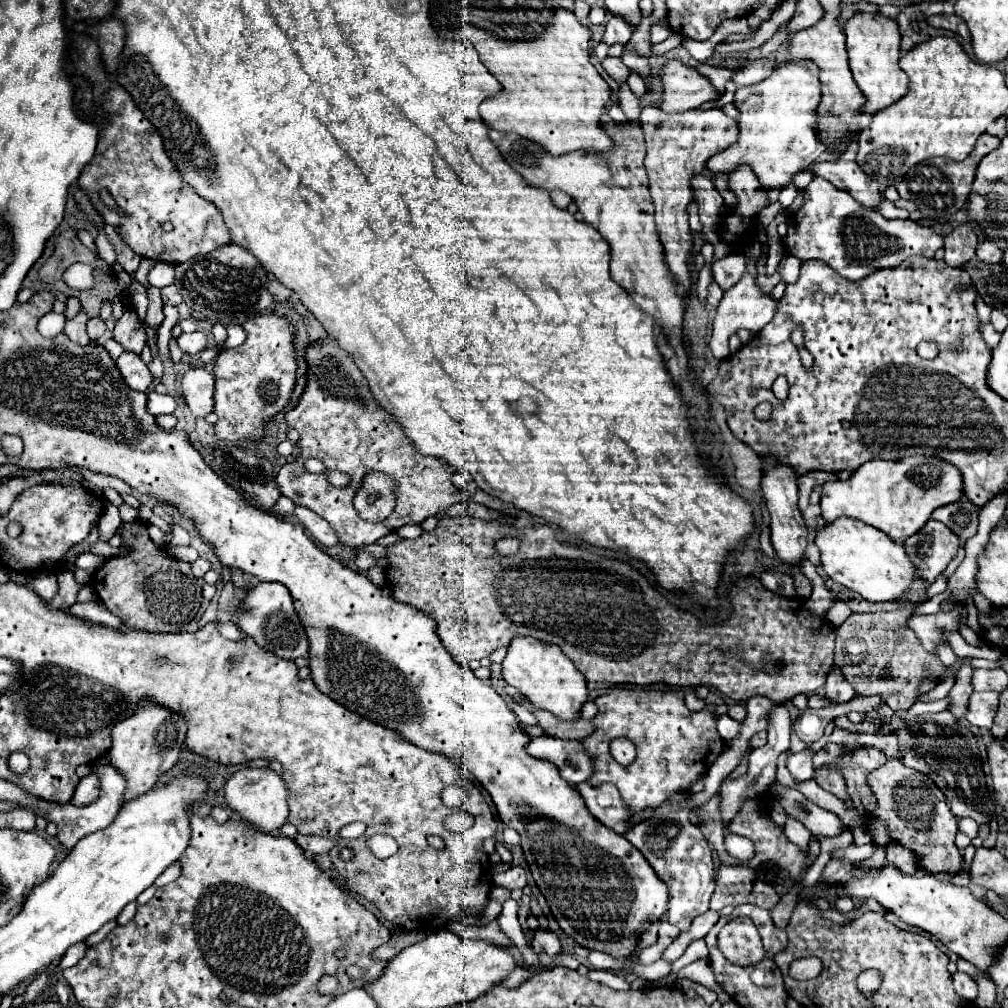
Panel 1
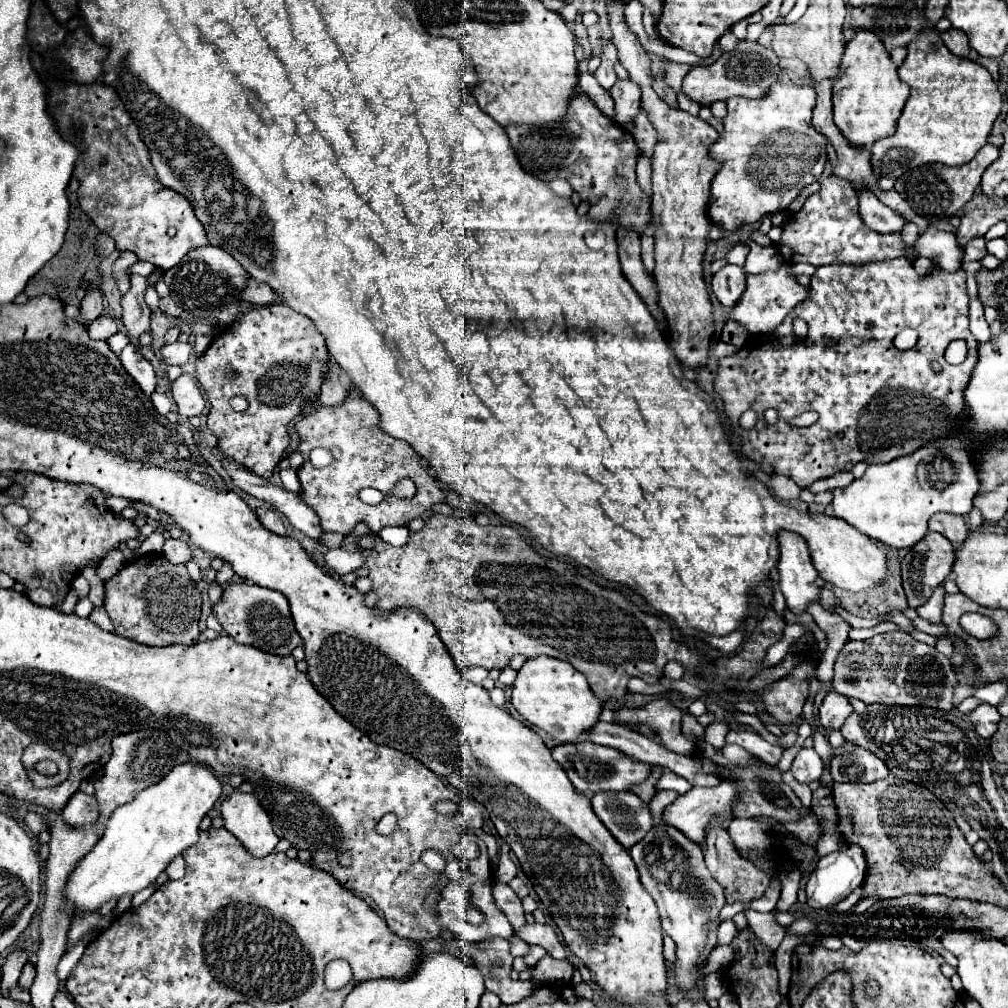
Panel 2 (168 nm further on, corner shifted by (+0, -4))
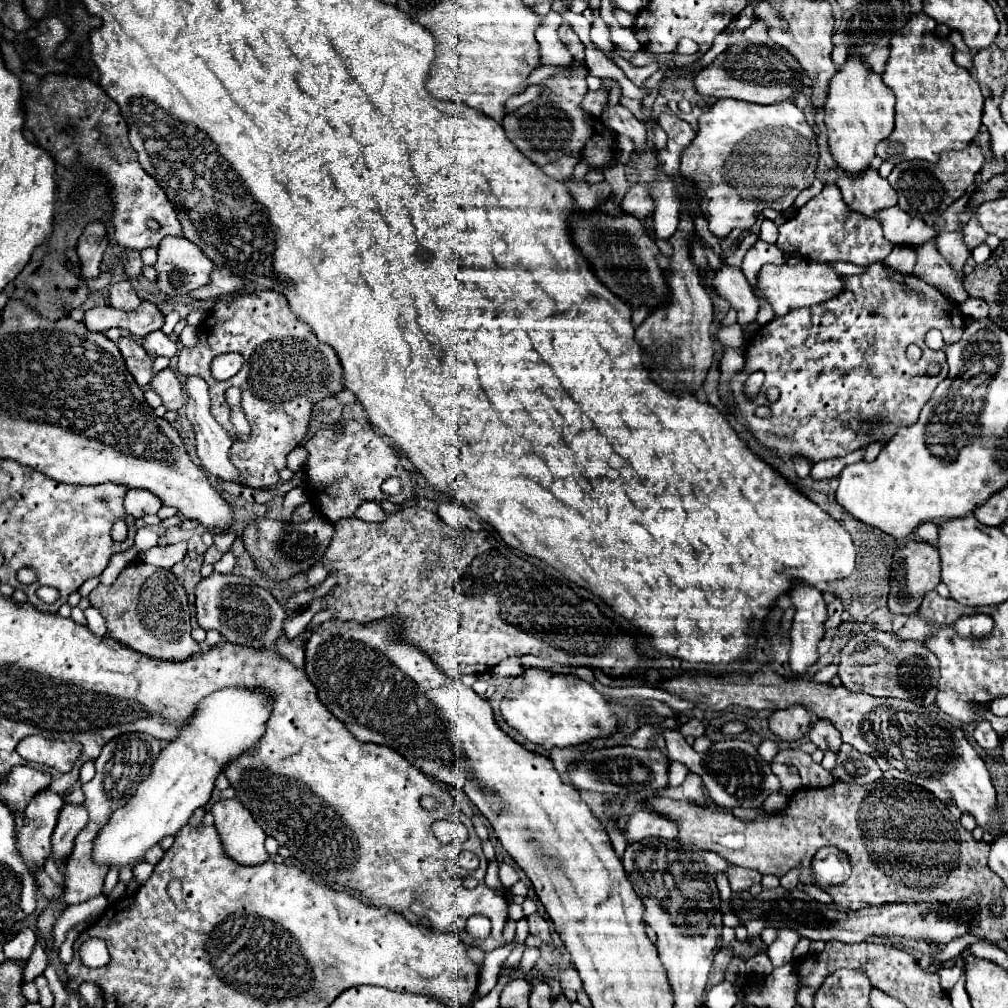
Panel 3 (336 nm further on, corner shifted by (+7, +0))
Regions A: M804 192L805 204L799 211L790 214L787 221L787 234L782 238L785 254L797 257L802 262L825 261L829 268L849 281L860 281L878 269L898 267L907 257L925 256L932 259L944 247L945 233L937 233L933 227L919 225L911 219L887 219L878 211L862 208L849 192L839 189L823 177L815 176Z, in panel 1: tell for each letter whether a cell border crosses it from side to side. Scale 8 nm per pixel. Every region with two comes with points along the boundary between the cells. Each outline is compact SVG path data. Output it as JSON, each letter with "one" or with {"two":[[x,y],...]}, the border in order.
{"A":"one"}

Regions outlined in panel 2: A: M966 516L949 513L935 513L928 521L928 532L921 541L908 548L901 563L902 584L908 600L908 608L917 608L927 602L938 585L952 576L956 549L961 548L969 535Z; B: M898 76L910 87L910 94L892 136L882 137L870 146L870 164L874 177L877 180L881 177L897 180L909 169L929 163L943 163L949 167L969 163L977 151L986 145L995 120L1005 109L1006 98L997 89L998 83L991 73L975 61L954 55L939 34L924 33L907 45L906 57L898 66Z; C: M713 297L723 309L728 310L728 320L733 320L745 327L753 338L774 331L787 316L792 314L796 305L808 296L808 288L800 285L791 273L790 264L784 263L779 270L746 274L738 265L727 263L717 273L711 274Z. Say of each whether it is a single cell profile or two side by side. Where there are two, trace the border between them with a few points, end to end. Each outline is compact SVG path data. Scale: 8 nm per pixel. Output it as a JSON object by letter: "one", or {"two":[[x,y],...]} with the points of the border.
{"A":{"two":[[928,530],[930,529],[943,535],[955,550]]},"B":"one","C":{"two":[[746,274],[742,293],[736,303],[727,309]]}}

